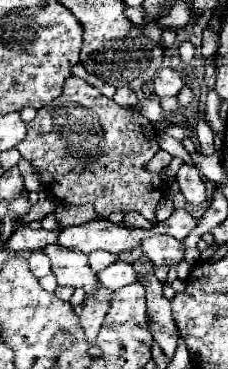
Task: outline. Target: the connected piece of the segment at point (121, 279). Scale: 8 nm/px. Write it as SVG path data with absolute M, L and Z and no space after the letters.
M118 260L118 262L110 264L108 268L104 268L102 272L98 272L98 280L100 280L102 286L110 288L112 292L116 292L116 290L136 282L136 274L134 274L132 264Z

